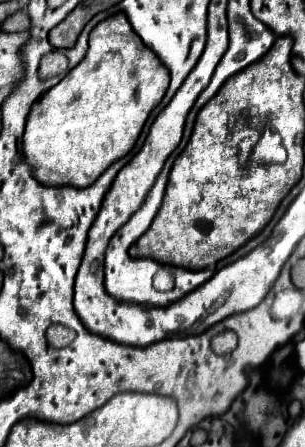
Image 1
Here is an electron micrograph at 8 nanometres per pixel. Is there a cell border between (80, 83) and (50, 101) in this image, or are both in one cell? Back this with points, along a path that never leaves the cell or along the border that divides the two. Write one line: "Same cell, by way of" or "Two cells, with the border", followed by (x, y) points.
Same cell, by way of (67, 93)

